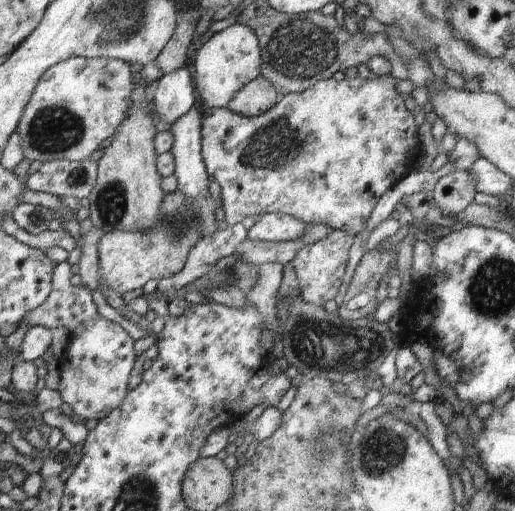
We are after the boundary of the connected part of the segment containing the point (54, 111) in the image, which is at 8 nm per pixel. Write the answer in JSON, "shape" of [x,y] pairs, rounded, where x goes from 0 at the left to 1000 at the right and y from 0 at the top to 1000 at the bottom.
{"shape":[[[136,112],[97,131],[72,160],[33,247],[49,309],[85,319],[175,309],[239,237],[256,170],[254,133],[233,115]]]}

